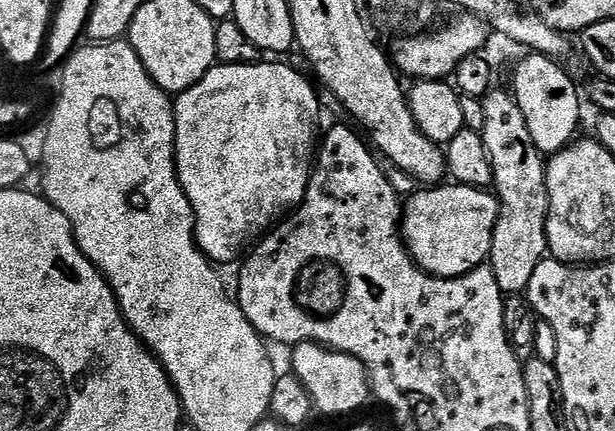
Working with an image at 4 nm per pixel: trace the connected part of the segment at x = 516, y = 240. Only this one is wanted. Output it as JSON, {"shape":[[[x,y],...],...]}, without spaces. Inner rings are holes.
{"shape":[[[493,89],[484,96],[484,144],[492,166],[492,182],[495,194],[500,201],[498,221],[494,225],[492,248],[488,254],[488,263],[494,277],[498,281],[505,296],[512,297],[527,292],[530,277],[534,277],[534,269],[548,255],[548,238],[546,237],[546,221],[548,220],[548,168],[546,156],[534,145],[534,137],[530,137],[530,129],[526,125],[526,117],[522,117],[522,109],[518,109],[516,96],[511,90]]]}

